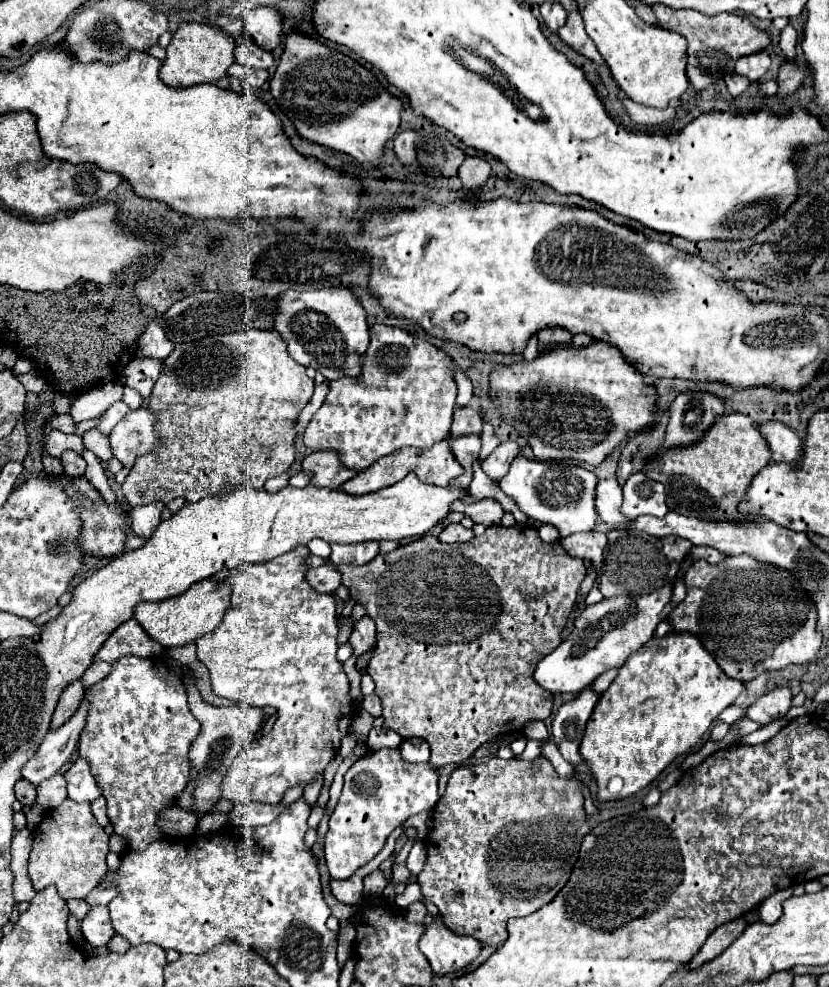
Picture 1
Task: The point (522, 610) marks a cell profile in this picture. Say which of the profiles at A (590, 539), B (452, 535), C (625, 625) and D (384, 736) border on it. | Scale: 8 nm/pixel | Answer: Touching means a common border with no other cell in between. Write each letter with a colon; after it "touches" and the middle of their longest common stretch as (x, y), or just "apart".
A: touches (568, 552)
B: touches (453, 542)
C: touches (534, 670)
D: touches (394, 731)

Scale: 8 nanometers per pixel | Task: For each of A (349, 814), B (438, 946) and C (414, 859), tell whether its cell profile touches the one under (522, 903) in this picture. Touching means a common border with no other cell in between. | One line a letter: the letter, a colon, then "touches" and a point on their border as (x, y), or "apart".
A: touches (435, 803)
B: touches (458, 932)
C: touches (426, 855)

